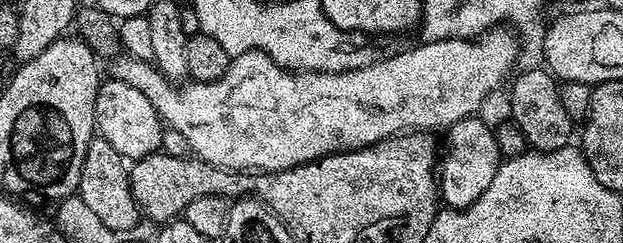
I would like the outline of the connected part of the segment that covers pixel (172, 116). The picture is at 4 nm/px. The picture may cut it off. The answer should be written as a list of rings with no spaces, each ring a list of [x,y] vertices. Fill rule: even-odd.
[[[498,25],[476,39],[444,39],[434,43],[418,42],[418,47],[393,55],[354,71],[286,71],[262,51],[232,56],[227,73],[219,81],[178,85],[148,59],[136,59],[121,53],[112,60],[112,78],[139,89],[161,118],[166,128],[183,133],[190,152],[216,167],[246,173],[272,173],[298,167],[324,155],[356,151],[393,135],[411,131],[440,132],[455,121],[477,115],[492,91],[506,86],[519,63],[519,39],[508,26]]]

